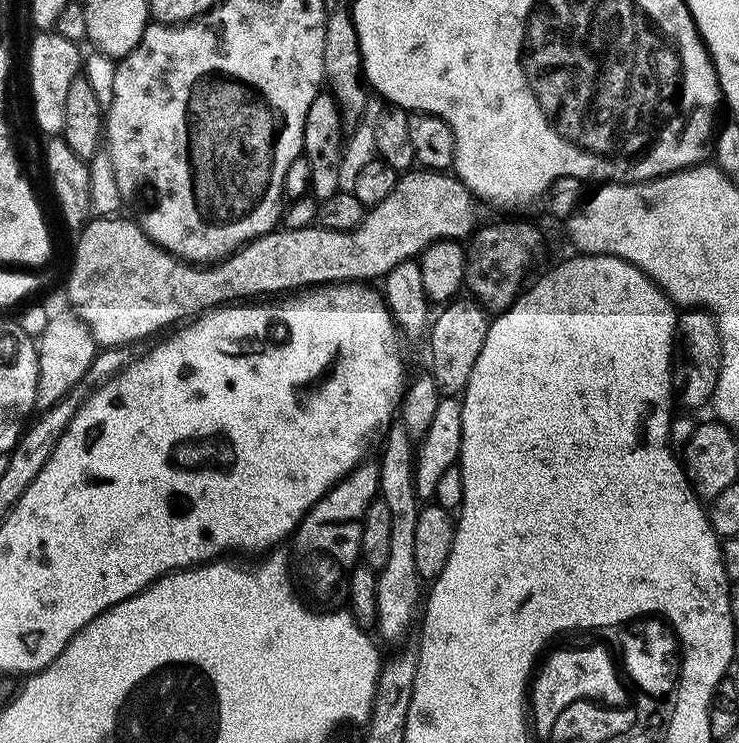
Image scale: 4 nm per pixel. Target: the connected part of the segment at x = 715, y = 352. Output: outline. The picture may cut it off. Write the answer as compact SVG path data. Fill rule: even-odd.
M690 308L681 311L676 318L676 338L674 356L678 363L672 374L672 387L677 401L685 404L685 409L696 410L711 405L712 395L718 386L718 374L722 362L722 346L716 319L703 308Z

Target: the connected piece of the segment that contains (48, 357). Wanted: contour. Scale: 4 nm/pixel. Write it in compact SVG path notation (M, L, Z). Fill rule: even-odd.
M75 314L68 316L53 315L46 330L38 338L40 369L38 370L38 390L36 408L43 410L54 406L64 396L69 396L73 388L83 381L86 370L94 362L98 345L86 325Z

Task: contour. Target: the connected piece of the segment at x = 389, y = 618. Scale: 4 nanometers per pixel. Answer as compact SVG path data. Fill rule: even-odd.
M393 422L388 425L386 429L386 435L383 437L384 440L384 449L380 452L380 474L378 474L379 481L379 495L386 502L386 506L390 509L390 514L392 517L390 518L390 558L386 558L386 566L382 566L378 570L378 575L376 577L376 588L377 588L377 616L376 623L374 625L375 631L380 631L379 639L381 641L384 640L400 640L404 635L408 632L408 627L412 624L412 615L417 615L418 612L418 604L416 608L416 602L421 601L422 592L420 596L420 587L422 587L422 581L420 579L420 575L418 574L418 570L414 566L414 525L418 522L418 514L420 513L422 504L416 495L416 487L414 486L414 478L416 477L416 459L414 453L414 437L411 432L409 432L408 427L405 426L401 422Z

